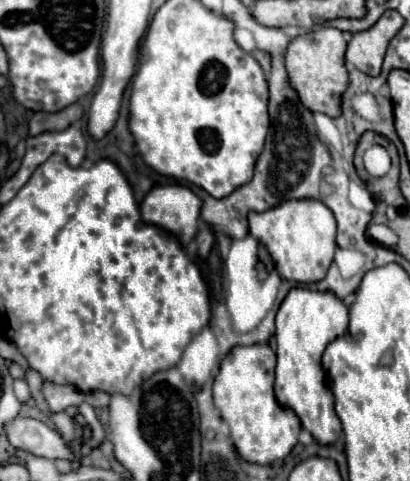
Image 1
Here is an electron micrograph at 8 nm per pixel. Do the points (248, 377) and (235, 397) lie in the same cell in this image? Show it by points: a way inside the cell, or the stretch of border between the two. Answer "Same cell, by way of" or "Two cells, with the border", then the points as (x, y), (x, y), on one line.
Same cell, by way of (235, 385)

